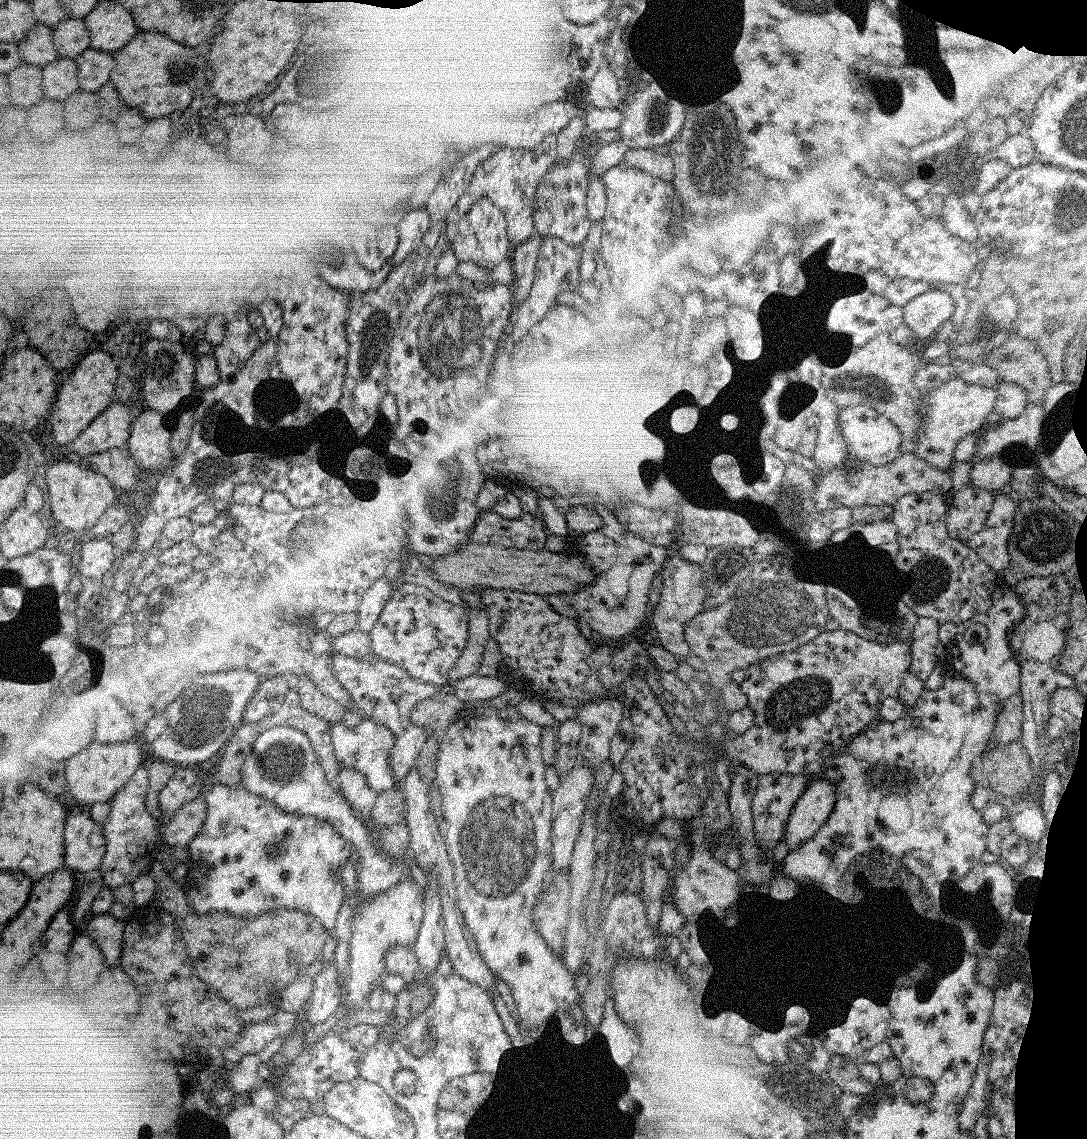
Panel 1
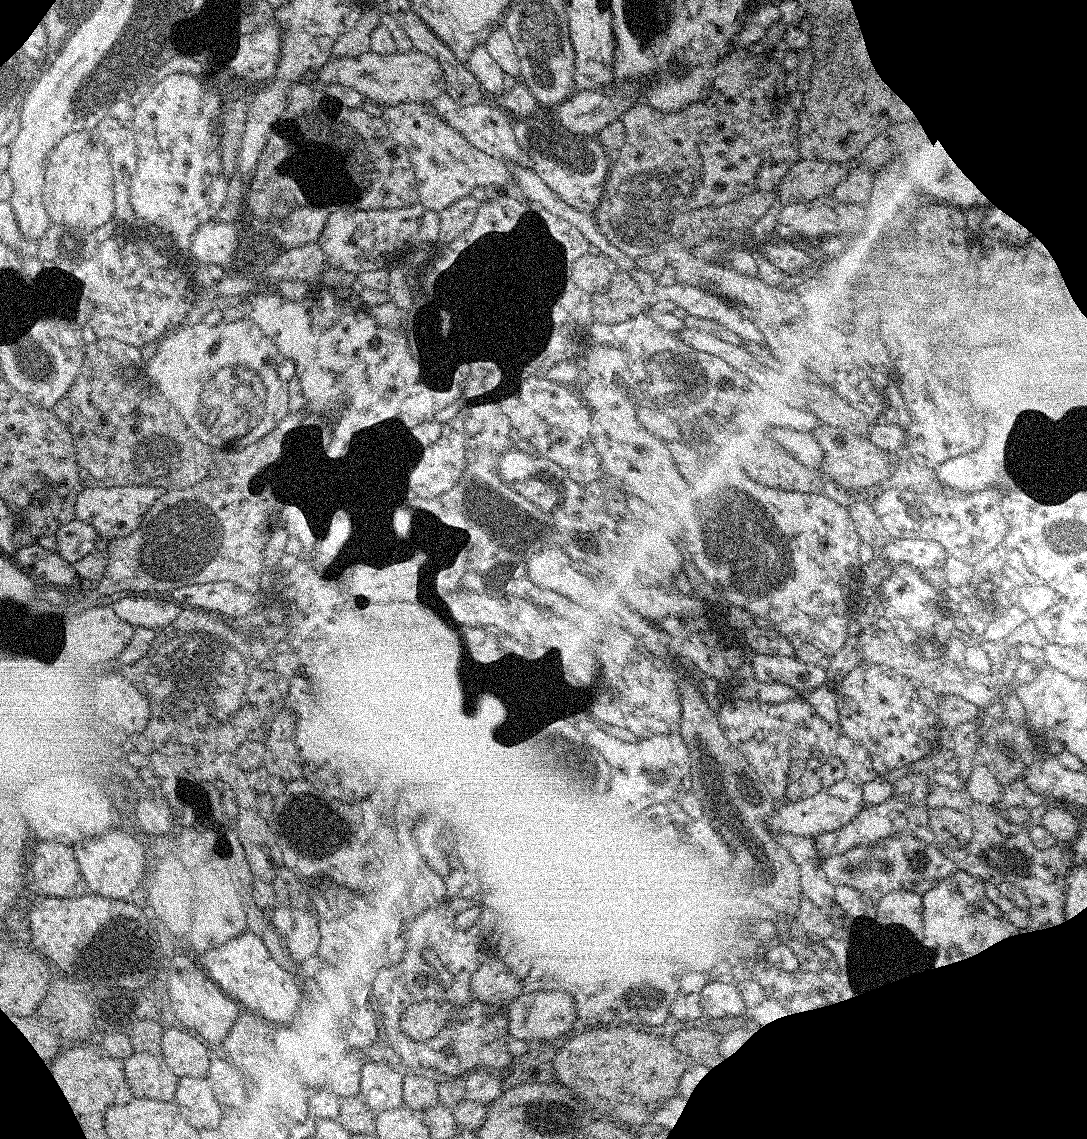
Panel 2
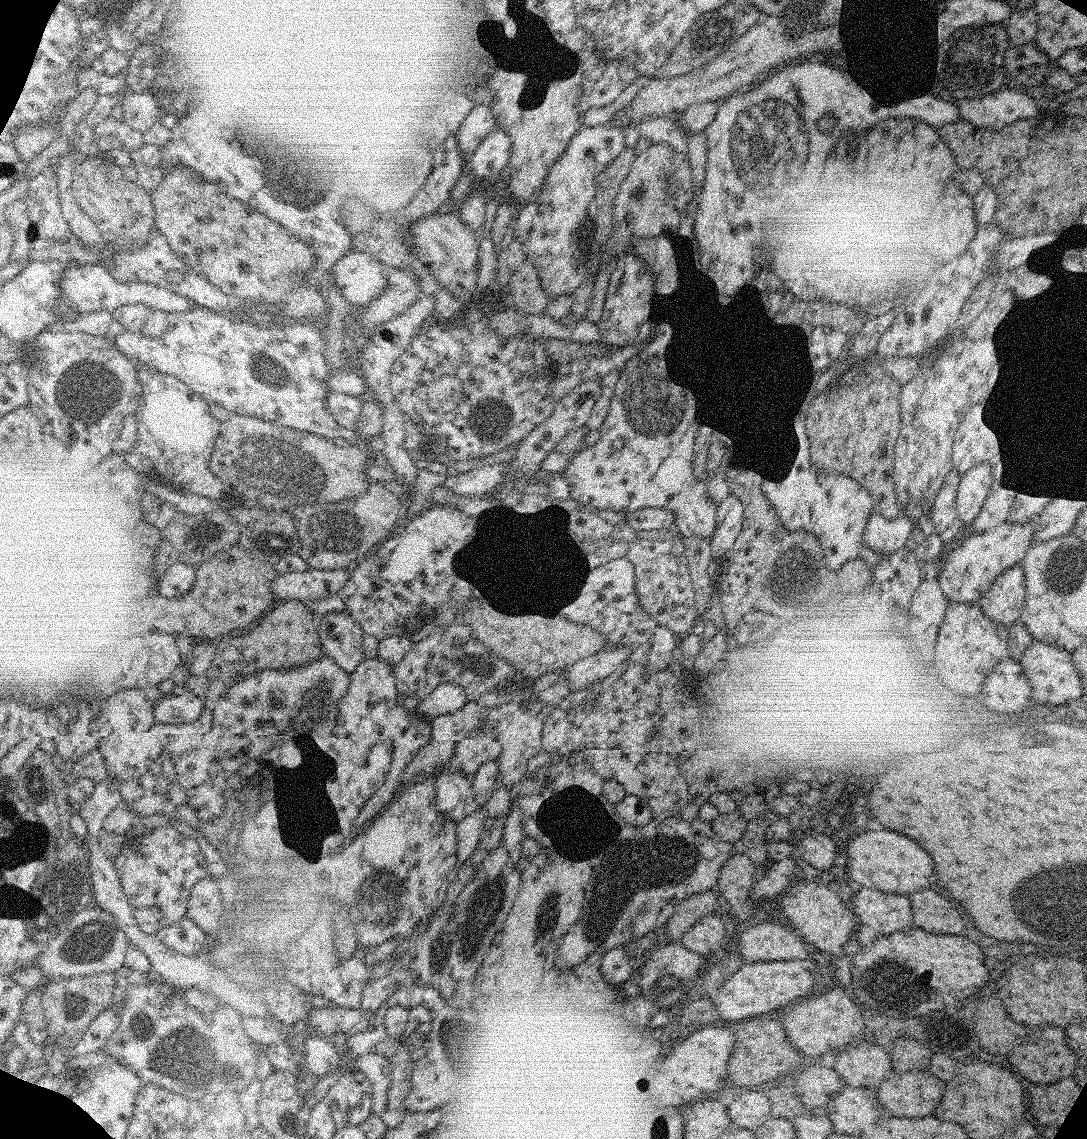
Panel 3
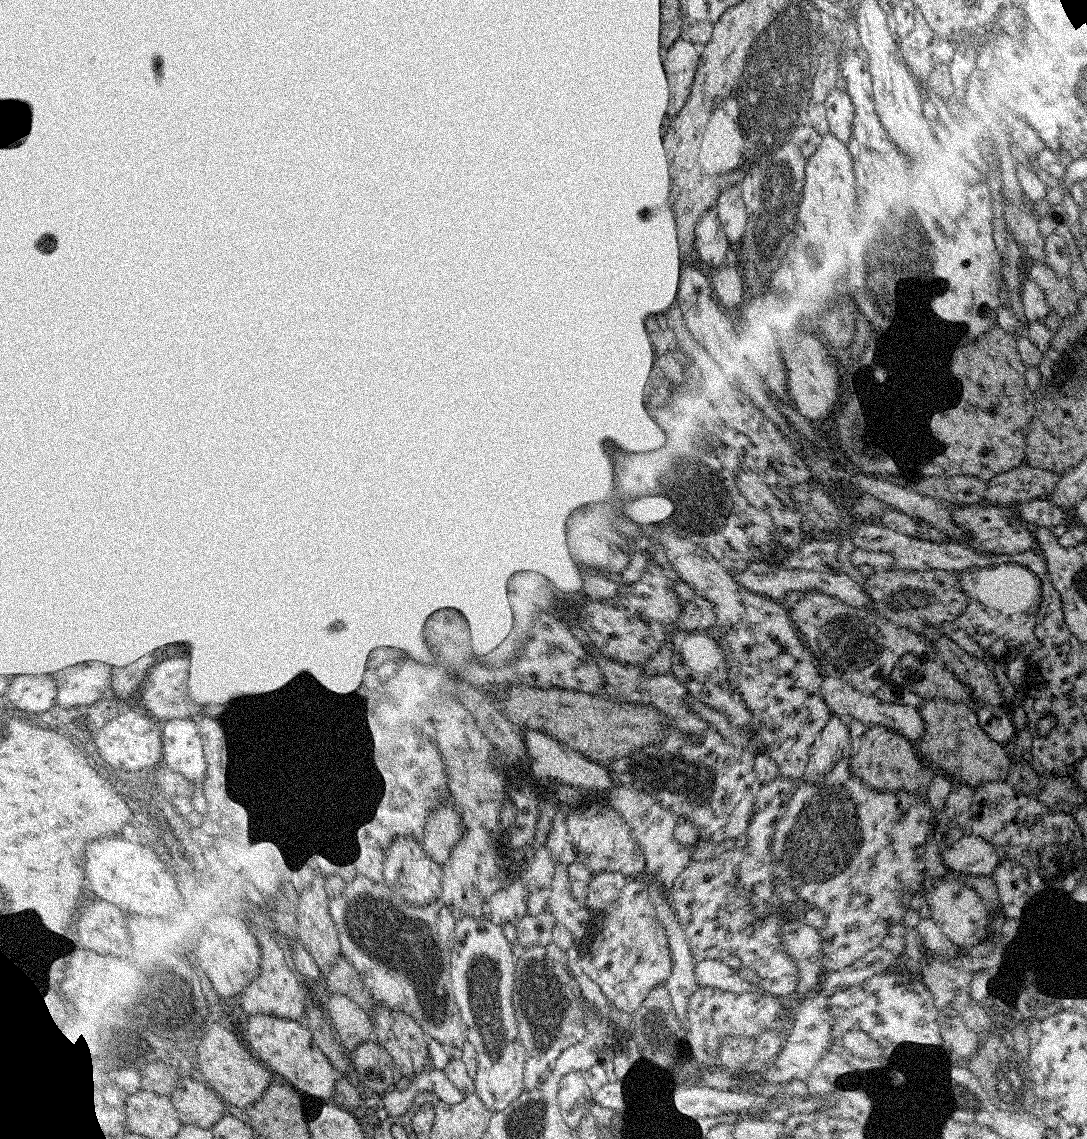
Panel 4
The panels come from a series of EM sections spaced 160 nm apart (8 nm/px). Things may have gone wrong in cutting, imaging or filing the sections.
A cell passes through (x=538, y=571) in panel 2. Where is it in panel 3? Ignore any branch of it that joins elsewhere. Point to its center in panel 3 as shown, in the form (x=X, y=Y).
(x=448, y=734)

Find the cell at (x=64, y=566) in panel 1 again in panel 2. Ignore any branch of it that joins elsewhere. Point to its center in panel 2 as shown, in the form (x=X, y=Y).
(x=64, y=808)

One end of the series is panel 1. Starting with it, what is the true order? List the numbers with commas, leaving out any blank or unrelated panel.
1, 3, 4, 2

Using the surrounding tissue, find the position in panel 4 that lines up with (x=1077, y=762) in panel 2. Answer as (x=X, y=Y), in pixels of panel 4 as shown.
(x=1074, y=1128)

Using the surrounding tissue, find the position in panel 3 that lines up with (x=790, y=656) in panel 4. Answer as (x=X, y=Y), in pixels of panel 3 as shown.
(x=404, y=552)

